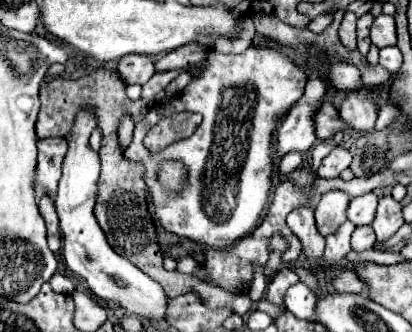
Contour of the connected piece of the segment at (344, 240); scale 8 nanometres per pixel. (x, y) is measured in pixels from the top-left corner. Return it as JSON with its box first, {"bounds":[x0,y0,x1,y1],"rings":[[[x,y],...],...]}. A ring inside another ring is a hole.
{"bounds":[324,220,354,264],"rings":[[[346,220],[334,234],[326,236],[326,250],[324,250],[324,258],[330,264],[338,264],[348,252],[350,252],[350,236],[354,232],[354,224],[350,220]]]}

